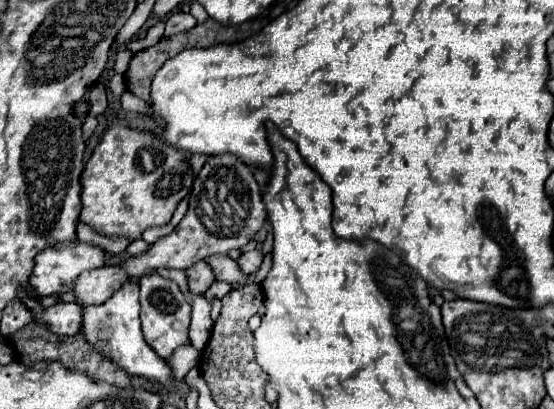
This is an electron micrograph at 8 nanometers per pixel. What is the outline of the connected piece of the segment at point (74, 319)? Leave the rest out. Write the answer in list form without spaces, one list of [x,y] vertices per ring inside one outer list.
[[[20,290],[18,297],[32,310],[34,320],[46,324],[46,328],[50,328],[50,332],[54,332],[54,334],[66,334],[66,336],[78,334],[80,322],[82,322],[82,310],[80,310],[80,306],[76,302],[60,302],[56,306],[42,308],[24,290]]]

